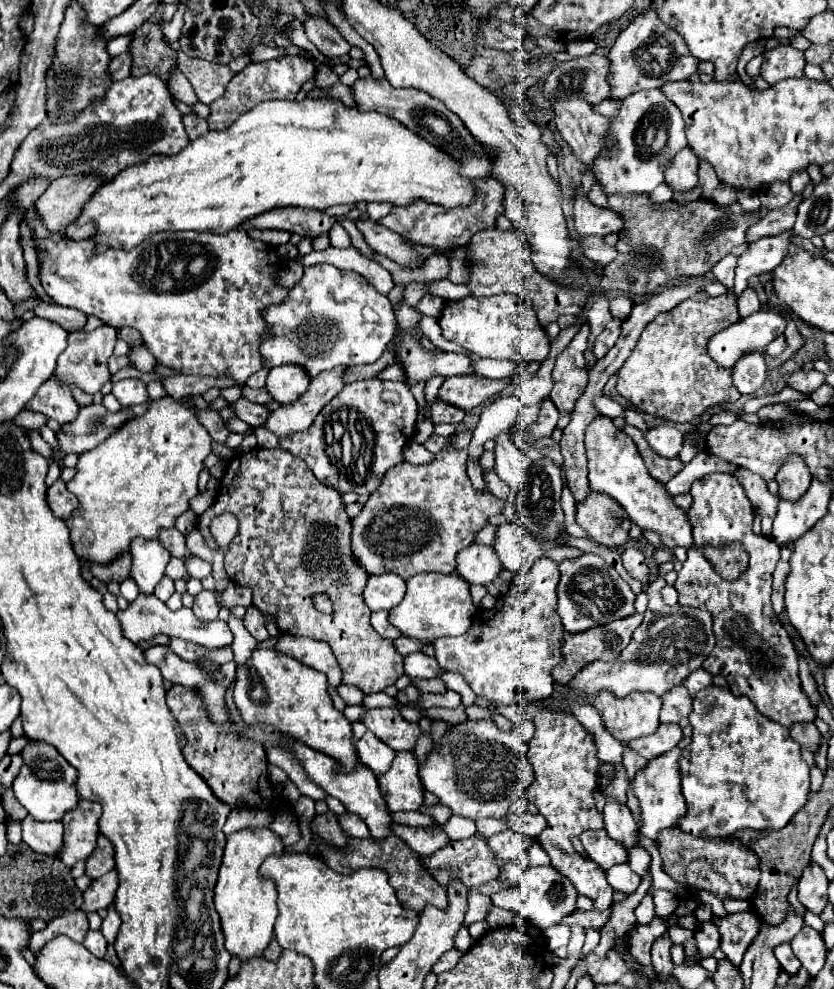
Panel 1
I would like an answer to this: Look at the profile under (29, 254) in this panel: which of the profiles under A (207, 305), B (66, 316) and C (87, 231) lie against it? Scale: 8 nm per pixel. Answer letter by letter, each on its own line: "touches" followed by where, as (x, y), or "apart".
A: touches (37, 272)
B: touches (47, 302)
C: apart

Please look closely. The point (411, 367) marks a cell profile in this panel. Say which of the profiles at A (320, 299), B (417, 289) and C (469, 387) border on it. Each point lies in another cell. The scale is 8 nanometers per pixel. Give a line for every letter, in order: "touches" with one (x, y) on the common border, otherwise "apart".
A: touches (395, 328)
B: touches (408, 303)
C: touches (460, 374)

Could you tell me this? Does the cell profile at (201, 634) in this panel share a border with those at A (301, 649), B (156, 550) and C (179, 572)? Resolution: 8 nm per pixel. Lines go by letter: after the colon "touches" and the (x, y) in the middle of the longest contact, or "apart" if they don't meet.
A: apart
B: touches (146, 595)
C: apart

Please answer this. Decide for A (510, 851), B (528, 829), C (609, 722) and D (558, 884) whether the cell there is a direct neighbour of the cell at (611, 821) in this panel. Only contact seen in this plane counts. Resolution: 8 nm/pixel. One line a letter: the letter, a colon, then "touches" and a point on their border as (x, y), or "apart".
A: apart
B: apart
C: apart
D: apart

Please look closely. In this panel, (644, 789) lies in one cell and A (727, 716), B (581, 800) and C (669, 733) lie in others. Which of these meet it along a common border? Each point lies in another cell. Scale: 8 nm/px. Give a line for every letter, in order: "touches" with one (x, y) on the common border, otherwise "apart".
A: touches (681, 790)
B: apart
C: touches (663, 754)

